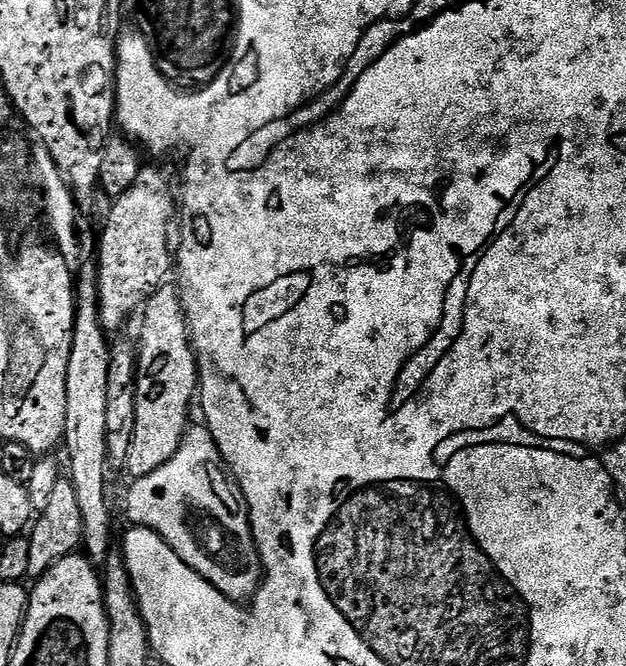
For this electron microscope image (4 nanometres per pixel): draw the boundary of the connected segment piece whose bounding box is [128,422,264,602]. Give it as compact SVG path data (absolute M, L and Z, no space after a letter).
M195 424L184 429L184 439L180 441L170 462L158 466L158 470L150 474L137 475L133 479L136 481L128 492L128 516L133 525L155 530L160 538L172 547L174 554L178 554L178 558L186 562L186 566L190 566L199 576L209 580L223 596L237 602L248 602L255 596L264 578L260 551L248 517L248 503L234 487L234 481L207 424Z

